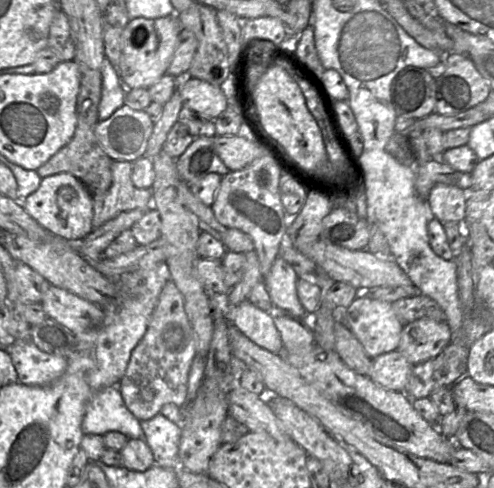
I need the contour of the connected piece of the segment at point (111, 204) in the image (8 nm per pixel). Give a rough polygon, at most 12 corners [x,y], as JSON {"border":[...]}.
{"border":[[114,160],[112,183],[93,195],[93,229],[152,207],[152,189],[132,182],[133,164]]}

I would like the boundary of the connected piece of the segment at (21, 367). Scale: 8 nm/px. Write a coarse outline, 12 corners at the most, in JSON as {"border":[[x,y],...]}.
{"border":[[30,340],[5,348],[27,386],[47,386],[66,370],[67,358]]}

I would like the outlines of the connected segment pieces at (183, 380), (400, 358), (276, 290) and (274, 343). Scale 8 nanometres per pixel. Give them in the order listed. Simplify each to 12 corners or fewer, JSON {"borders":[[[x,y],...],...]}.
{"borders":[[[169,279],[119,382],[149,420],[187,402],[197,355]],[[393,350],[372,359],[368,377],[404,392],[413,367]],[[278,256],[264,283],[272,306],[304,318],[299,276]],[[245,300],[226,318],[256,345],[282,354],[269,312]]]}

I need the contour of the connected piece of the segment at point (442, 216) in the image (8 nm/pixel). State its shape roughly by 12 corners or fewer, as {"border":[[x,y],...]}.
{"border":[[436,184],[429,197],[432,216],[463,223],[468,191]]}

